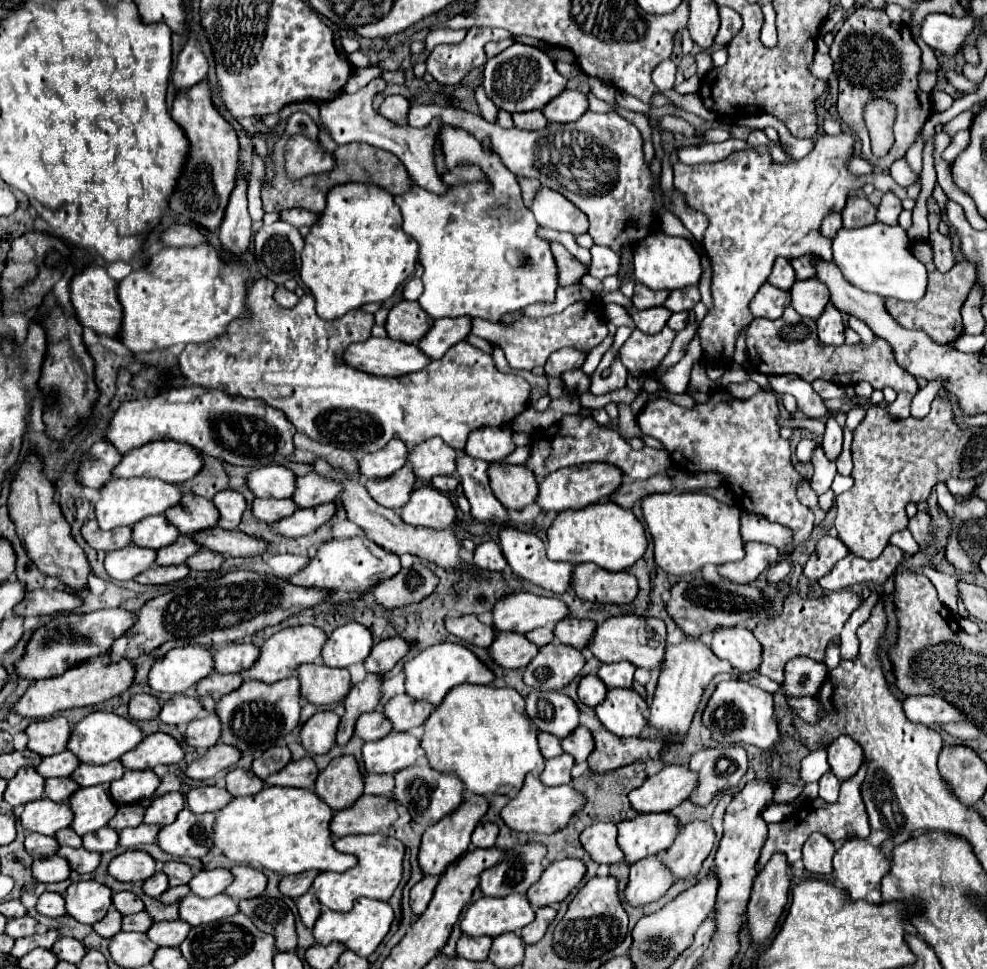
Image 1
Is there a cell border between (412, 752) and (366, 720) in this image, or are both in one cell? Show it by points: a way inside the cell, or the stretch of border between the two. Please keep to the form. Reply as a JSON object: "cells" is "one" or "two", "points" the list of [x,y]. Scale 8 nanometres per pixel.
{"cells":"two","points":[[365,742],[378,741],[379,739],[386,737],[393,730]]}

